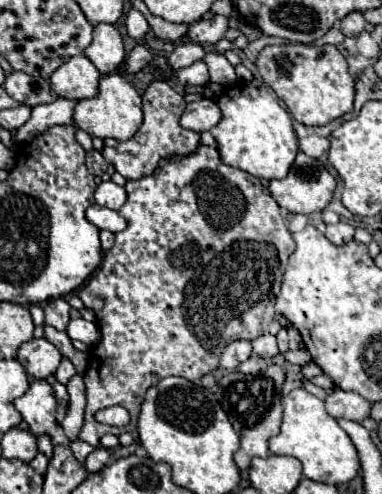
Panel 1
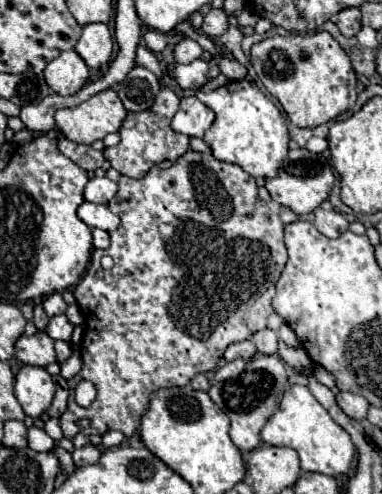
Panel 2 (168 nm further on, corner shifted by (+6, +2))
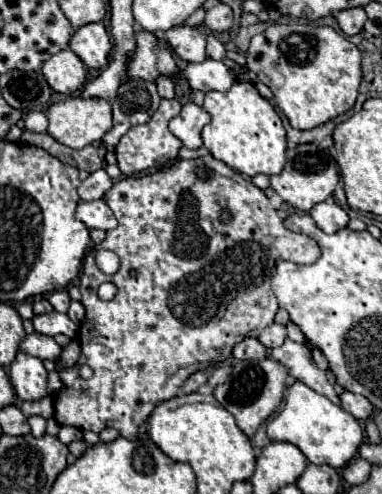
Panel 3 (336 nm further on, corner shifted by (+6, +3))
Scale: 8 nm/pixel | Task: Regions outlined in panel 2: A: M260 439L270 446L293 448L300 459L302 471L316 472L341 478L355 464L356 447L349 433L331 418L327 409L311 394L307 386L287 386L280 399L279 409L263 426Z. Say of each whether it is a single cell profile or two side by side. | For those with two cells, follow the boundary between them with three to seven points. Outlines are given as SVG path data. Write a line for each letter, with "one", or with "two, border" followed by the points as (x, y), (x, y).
A: one

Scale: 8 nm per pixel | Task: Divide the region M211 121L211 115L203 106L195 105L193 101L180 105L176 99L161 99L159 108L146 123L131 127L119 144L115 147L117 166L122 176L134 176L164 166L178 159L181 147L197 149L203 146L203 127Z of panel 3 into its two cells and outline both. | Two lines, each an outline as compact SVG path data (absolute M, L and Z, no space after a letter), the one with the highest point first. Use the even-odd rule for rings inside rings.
M162 98L159 108L146 123L131 127L121 137L114 152L117 158L116 164L122 176L134 176L148 171L155 171L155 169L163 168L178 159L178 153L181 147L183 147L183 143L171 133L168 124L173 117L180 113L181 109L182 106L176 99Z
M189 101L182 105L178 115L169 121L168 127L171 133L189 149L197 149L203 146L203 127L211 121L211 115L205 111L203 106L195 105Z

